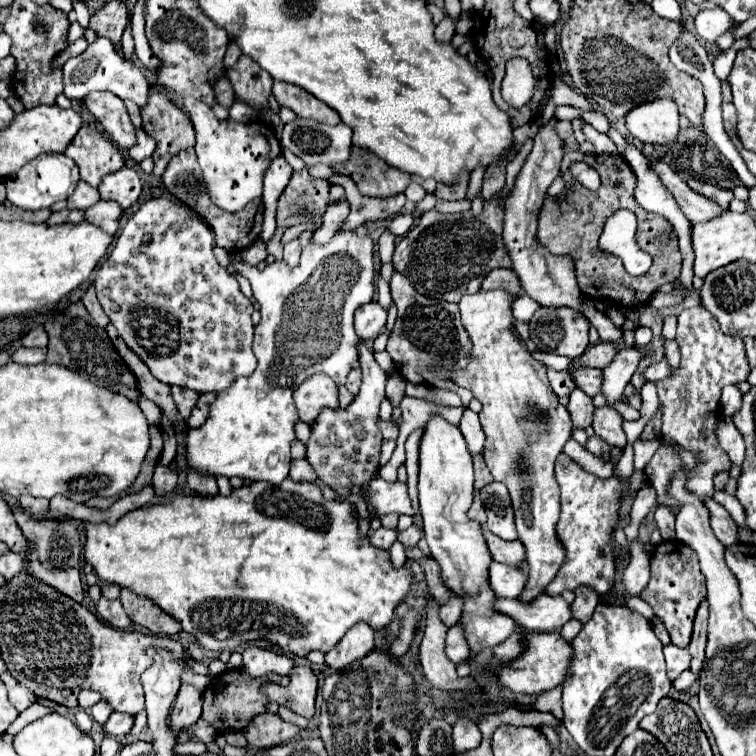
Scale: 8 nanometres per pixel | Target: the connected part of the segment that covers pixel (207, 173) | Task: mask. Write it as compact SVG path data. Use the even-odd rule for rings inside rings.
M184 100L184 106L190 112L192 124L196 132L196 154L204 174L204 184L210 200L228 212L236 212L244 208L250 200L262 196L262 178L274 156L282 152L280 142L276 140L270 124L252 122L252 124L236 124L230 120L216 120L212 108L200 104L200 100Z

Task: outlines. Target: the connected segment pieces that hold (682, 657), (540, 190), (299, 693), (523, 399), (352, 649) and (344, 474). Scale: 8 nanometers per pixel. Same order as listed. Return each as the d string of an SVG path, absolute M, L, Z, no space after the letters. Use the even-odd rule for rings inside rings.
M674 644L664 646L664 658L666 658L666 668L668 668L668 678L674 682L684 670L690 668L690 654L688 650L676 648Z
M550 120L548 126L538 130L534 148L516 178L516 188L506 202L504 242L512 256L512 270L518 274L526 296L540 302L542 306L570 306L580 312L580 288L576 284L576 268L572 264L572 258L550 254L542 244L538 244L537 239L538 212L542 208L548 186L560 174L560 160L564 154L562 140L554 132L554 122L556 120Z
M294 666L290 672L290 684L282 686L276 682L266 682L262 694L280 706L294 710L306 718L314 716L314 700L316 700L316 674L310 666Z
M488 290L488 292L476 292L476 294L464 294L460 300L460 314L462 324L470 334L472 340L472 362L464 372L454 372L448 378L456 378L460 386L466 386L472 390L474 398L482 402L480 412L480 424L486 434L484 444L484 460L488 470L492 472L494 480L500 480L508 486L512 508L514 508L514 522L518 530L518 538L526 548L526 560L528 560L528 584L524 592L520 594L520 600L530 602L536 596L542 594L542 590L552 582L556 576L560 562L564 562L564 548L560 548L560 542L556 540L556 520L560 514L560 488L554 480L554 462L558 454L562 452L564 444L572 436L572 422L568 416L568 410L558 402L558 396L548 384L546 378L546 366L532 358L532 354L526 348L526 342L516 332L512 324L512 302L516 300L514 294L506 290Z
M358 622L326 654L326 666L340 670L354 660L364 658L372 648L374 648L374 630L366 622Z
M360 340L360 368L362 368L362 386L354 400L346 408L322 408L318 418L314 420L310 428L310 440L306 444L306 460L314 468L318 480L326 486L344 486L344 488L362 488L364 482L376 476L380 468L380 448L382 448L382 432L378 428L380 422L380 404L386 398L384 394L384 382L386 374L374 360L372 350L366 346L366 342Z

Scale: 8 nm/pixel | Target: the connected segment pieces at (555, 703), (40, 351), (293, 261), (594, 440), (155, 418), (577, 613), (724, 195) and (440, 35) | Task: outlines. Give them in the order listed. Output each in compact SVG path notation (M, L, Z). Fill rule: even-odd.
M556 686L556 688L548 690L548 692L542 692L538 696L538 700L536 700L536 710L550 712L556 718L562 718L562 700L560 700L560 696L562 696L562 688L560 686Z
M18 348L12 360L18 364L40 364L46 360L46 348Z
M292 240L284 246L284 262L294 268L298 262L300 262L300 246L298 246L298 240Z
M590 436L588 438L588 442L586 442L586 450L588 452L592 452L594 456L600 456L600 454L606 454L606 452L610 452L610 444L604 444L604 440L600 440L598 436Z
M142 396L138 405L150 425L159 425L162 414L154 402Z
M580 588L580 592L576 592L576 600L572 604L572 618L586 624L592 618L598 602L600 602L600 596L596 596L596 592L592 592L590 588Z
M690 180L690 182L688 182L688 186L690 186L694 192L702 194L704 198L714 200L714 202L716 202L716 204L720 204L722 208L728 208L730 200L734 198L734 196L732 196L732 190L722 190L722 188L716 188L716 186L712 186L712 184L706 184L706 182Z
M446 16L446 18L436 26L436 40L444 42L444 44L450 44L450 42L452 42L452 36L454 36L454 20Z

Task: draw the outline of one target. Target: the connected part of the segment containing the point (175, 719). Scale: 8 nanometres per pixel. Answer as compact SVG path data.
M182 684L170 714L170 732L178 738L182 730L196 724L196 720L200 718L200 708L202 708L200 692L194 686Z

